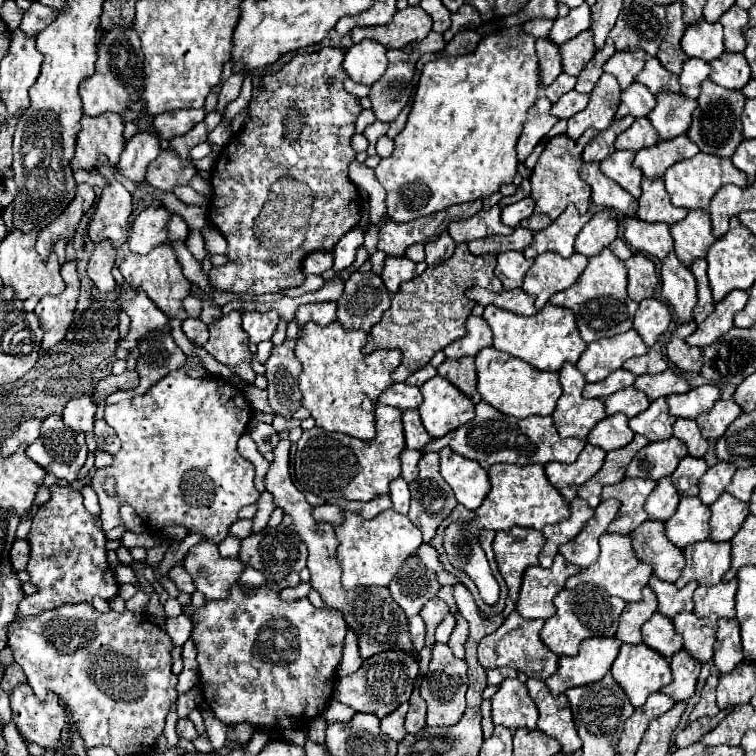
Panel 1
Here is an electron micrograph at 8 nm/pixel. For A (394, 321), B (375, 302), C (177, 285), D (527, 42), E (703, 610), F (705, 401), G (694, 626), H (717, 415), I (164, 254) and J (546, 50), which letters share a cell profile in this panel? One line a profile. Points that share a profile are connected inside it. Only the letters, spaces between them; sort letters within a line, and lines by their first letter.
A
B
C I
D
E
F
G
H
J

